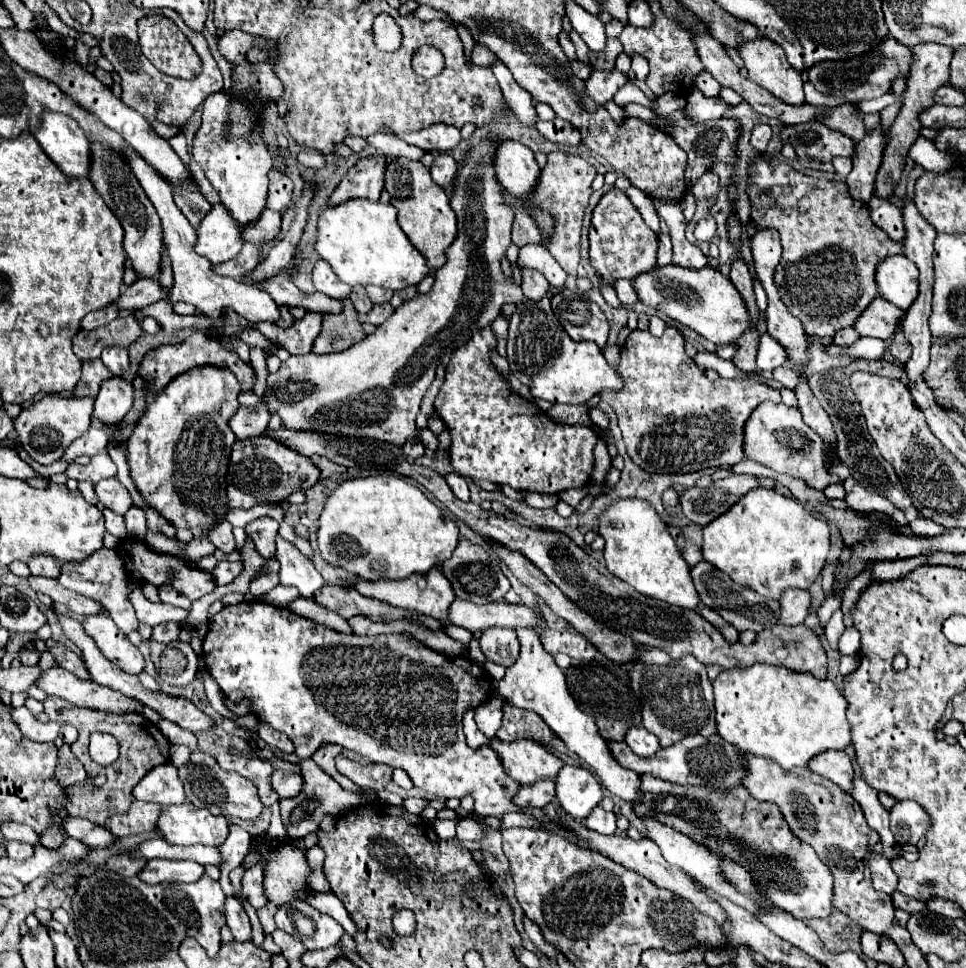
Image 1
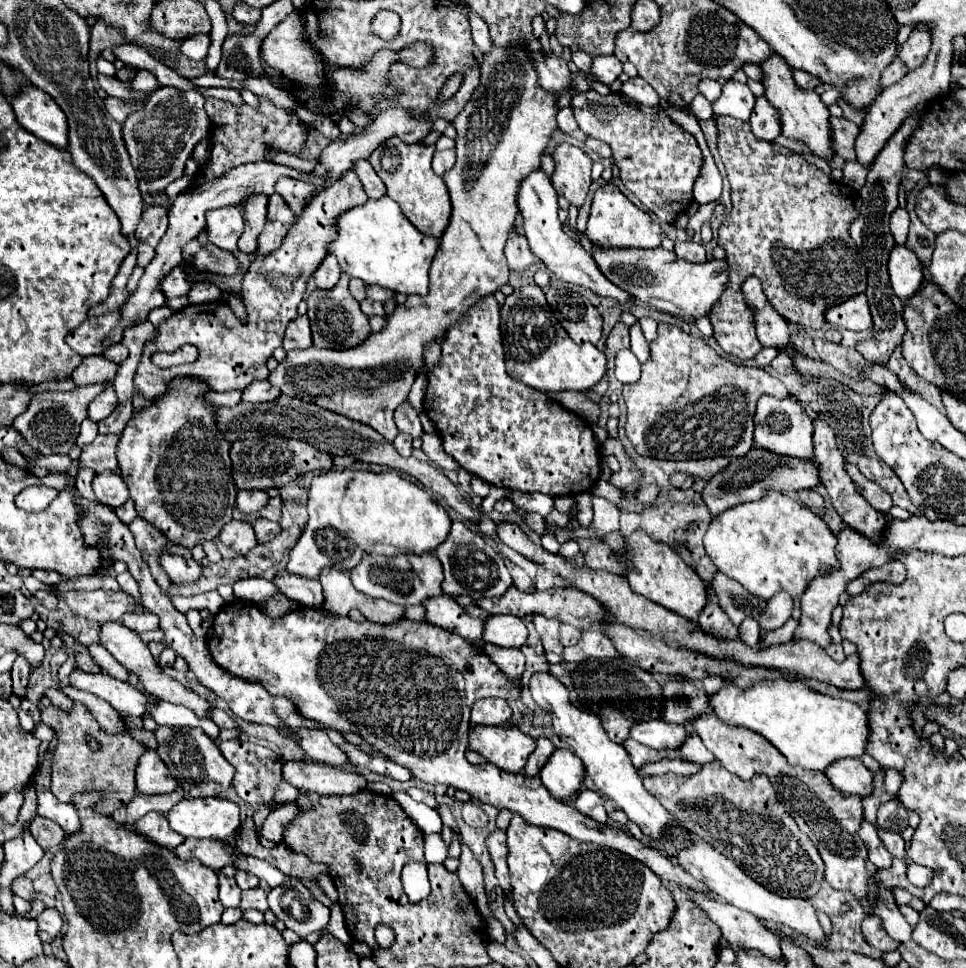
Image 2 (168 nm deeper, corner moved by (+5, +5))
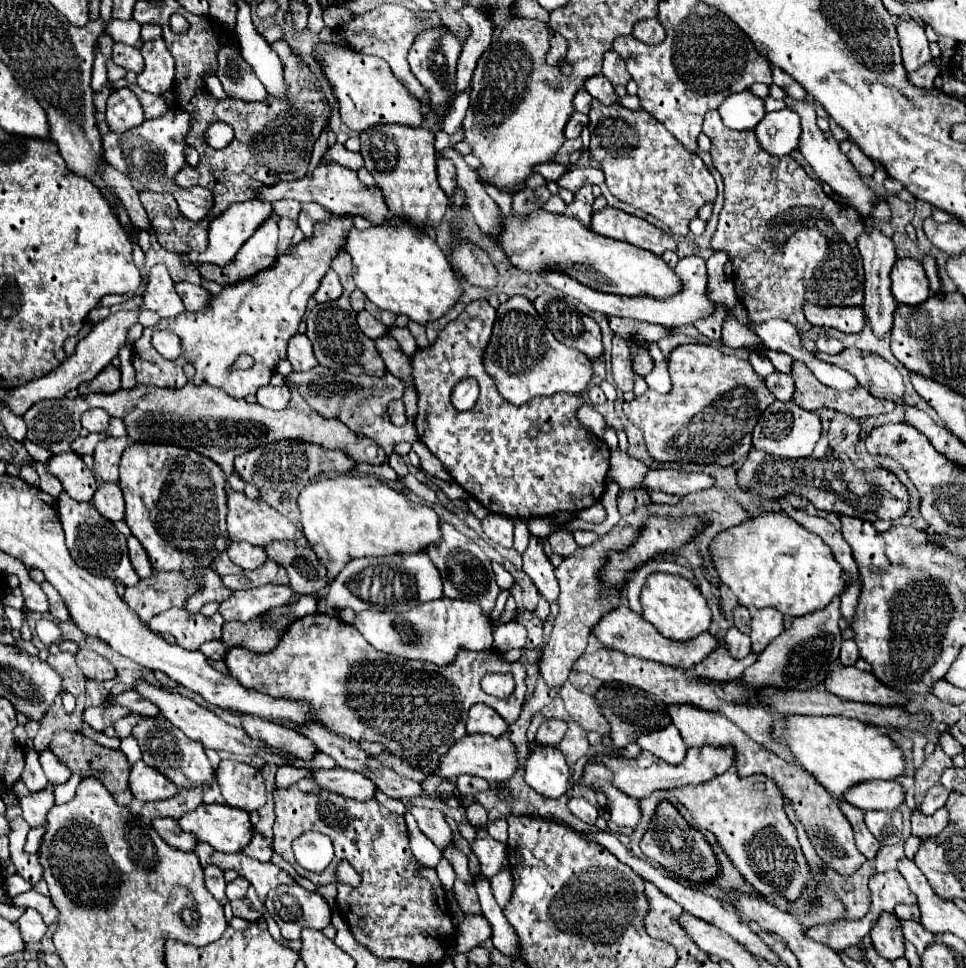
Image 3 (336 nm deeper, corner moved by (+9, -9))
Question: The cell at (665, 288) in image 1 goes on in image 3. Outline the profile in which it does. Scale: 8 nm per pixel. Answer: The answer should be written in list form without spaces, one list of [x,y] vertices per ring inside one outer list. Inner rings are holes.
[[[537,210],[525,222],[521,222],[517,214],[511,218],[505,216],[505,222],[507,230],[503,232],[503,252],[509,262],[521,270],[539,272],[543,266],[559,266],[559,270],[565,270],[565,274],[571,274],[571,278],[591,286],[593,290],[629,298],[649,296],[665,300],[679,294],[683,288],[681,280],[661,260],[661,256],[639,250],[637,246],[627,246],[625,242],[599,238],[599,234],[591,234],[587,226],[565,214]]]

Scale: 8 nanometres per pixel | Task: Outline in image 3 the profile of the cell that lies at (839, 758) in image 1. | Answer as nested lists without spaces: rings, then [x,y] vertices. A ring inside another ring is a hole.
[[[867,780],[851,786],[841,800],[867,812],[867,810],[889,810],[903,802],[903,788],[893,780]]]

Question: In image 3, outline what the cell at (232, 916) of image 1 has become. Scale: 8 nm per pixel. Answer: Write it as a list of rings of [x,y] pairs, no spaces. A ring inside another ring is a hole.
[[[207,866],[205,868],[205,886],[207,890],[213,894],[213,898],[225,906],[229,904],[229,898],[225,896],[225,880],[223,880],[223,872],[215,866]]]

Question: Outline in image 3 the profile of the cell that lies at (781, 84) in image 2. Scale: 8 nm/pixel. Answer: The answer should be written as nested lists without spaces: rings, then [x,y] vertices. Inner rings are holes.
[[[785,96],[783,100],[785,100],[785,104],[787,104],[789,110],[793,110],[793,112],[797,112],[801,116],[801,136],[799,136],[797,150],[803,154],[803,158],[809,162],[809,166],[815,170],[817,178],[821,182],[829,184],[833,188],[833,192],[837,192],[841,196],[847,196],[849,198],[849,206],[853,206],[855,210],[859,210],[859,214],[867,216],[869,210],[871,210],[871,202],[877,200],[879,196],[861,182],[861,178],[859,178],[857,170],[851,166],[849,158],[839,150],[839,142],[833,138],[833,134],[831,132],[821,132],[817,128],[817,114],[815,114],[813,104],[811,102],[795,100],[791,96]]]

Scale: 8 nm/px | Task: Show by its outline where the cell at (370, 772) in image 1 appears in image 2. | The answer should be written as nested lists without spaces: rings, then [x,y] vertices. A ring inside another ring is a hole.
[[[299,728],[293,730],[293,736],[299,740],[299,746],[303,752],[313,758],[315,762],[325,762],[337,768],[347,766],[347,756],[331,744],[329,736],[323,730],[309,730],[309,728]]]

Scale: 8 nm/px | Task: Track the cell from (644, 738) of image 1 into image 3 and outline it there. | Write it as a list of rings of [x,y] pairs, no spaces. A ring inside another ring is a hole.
[[[673,724],[639,736],[637,744],[641,746],[641,750],[665,760],[667,764],[681,764],[687,752],[687,746],[681,740],[681,734],[679,730],[675,730]]]

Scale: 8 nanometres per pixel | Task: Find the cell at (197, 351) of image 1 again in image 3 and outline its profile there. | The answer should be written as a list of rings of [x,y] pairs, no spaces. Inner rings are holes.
[[[343,214],[343,216],[333,216],[325,222],[315,222],[313,226],[313,236],[311,240],[305,238],[301,244],[291,246],[289,252],[277,256],[275,264],[269,266],[267,270],[261,270],[259,274],[237,282],[235,286],[225,286],[225,290],[215,296],[211,300],[211,306],[207,310],[201,312],[183,312],[179,314],[179,318],[163,318],[157,326],[153,328],[145,328],[143,336],[133,344],[133,354],[135,358],[141,360],[141,366],[135,366],[137,370],[137,384],[143,386],[157,386],[157,388],[183,388],[187,384],[183,366],[187,362],[197,366],[197,374],[193,378],[195,386],[201,384],[209,384],[215,388],[221,388],[223,392],[227,392],[231,398],[245,398],[247,394],[255,394],[257,388],[267,386],[271,374],[275,372],[275,366],[281,358],[287,356],[287,342],[291,336],[297,334],[297,326],[305,314],[307,308],[307,300],[315,294],[315,290],[319,288],[321,278],[325,276],[325,272],[331,268],[331,262],[335,260],[335,256],[339,254],[339,248],[345,244],[349,230],[353,228],[353,216],[351,214]],[[155,330],[171,330],[181,338],[181,346],[183,346],[183,356],[179,356],[177,360],[165,360],[153,346],[151,346],[151,336]],[[239,354],[249,354],[253,356],[255,364],[249,370],[237,370],[233,368],[235,360],[239,358]]]

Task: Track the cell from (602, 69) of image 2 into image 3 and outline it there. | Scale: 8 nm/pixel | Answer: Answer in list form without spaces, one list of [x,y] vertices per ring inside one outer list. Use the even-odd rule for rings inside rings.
[[[607,52],[603,58],[603,76],[613,84],[613,86],[625,86],[631,76],[627,74],[627,68],[623,66],[623,60],[615,52]]]

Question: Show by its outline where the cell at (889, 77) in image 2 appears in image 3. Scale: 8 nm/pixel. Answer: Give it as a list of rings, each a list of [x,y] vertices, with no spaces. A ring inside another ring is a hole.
[[[923,66],[915,71],[915,74],[907,74],[907,80],[917,88],[931,88],[931,86],[934,86],[937,74],[939,72],[935,70],[935,66]]]

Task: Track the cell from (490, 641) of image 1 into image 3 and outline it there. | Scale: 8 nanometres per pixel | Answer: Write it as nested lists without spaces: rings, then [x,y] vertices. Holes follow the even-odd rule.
[[[505,622],[501,624],[495,632],[493,632],[493,648],[497,652],[505,652],[505,650],[511,650],[511,648],[523,648],[525,642],[527,642],[527,630],[523,624],[519,622]]]

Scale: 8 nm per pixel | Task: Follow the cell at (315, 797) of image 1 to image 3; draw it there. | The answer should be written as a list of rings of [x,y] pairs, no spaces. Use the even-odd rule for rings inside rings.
[[[255,832],[253,838],[251,838],[251,842],[243,848],[243,852],[245,852],[249,858],[255,858],[255,860],[259,860],[259,862],[269,862],[273,848],[271,848],[271,844],[267,842],[267,838],[265,838],[261,832]]]

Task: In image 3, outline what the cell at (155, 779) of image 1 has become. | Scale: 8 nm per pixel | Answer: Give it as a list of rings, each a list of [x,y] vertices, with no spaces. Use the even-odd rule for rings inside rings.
[[[143,760],[135,762],[129,776],[129,788],[133,796],[141,802],[155,802],[155,800],[167,800],[177,794],[177,786],[171,786],[163,774],[159,774],[155,768],[147,766]]]

